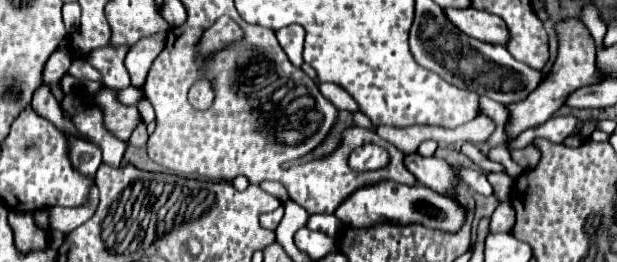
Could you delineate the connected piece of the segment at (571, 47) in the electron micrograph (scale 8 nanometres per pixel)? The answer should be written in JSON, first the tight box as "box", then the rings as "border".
{"box":[505,20,601,140],"border":[[[565,20],[565,22],[557,24],[557,34],[559,34],[559,56],[557,56],[551,72],[547,74],[547,78],[525,100],[519,100],[519,102],[507,106],[507,110],[509,110],[509,122],[505,126],[507,140],[513,140],[513,136],[519,136],[519,132],[549,120],[553,116],[553,112],[563,106],[563,102],[567,100],[567,96],[571,92],[575,92],[583,86],[601,82],[599,70],[595,66],[597,64],[595,62],[595,42],[593,42],[589,30],[579,20]]]}

